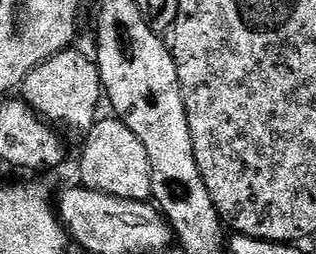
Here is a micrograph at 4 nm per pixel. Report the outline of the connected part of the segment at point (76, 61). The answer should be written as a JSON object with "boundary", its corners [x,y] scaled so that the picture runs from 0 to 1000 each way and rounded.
{"boundary":[[[206,197],[114,260],[63,335],[66,390],[85,394],[136,472],[212,504],[222,520],[269,528],[313,469],[310,394],[326,390],[323,327],[310,303],[310,260],[259,205]]]}

